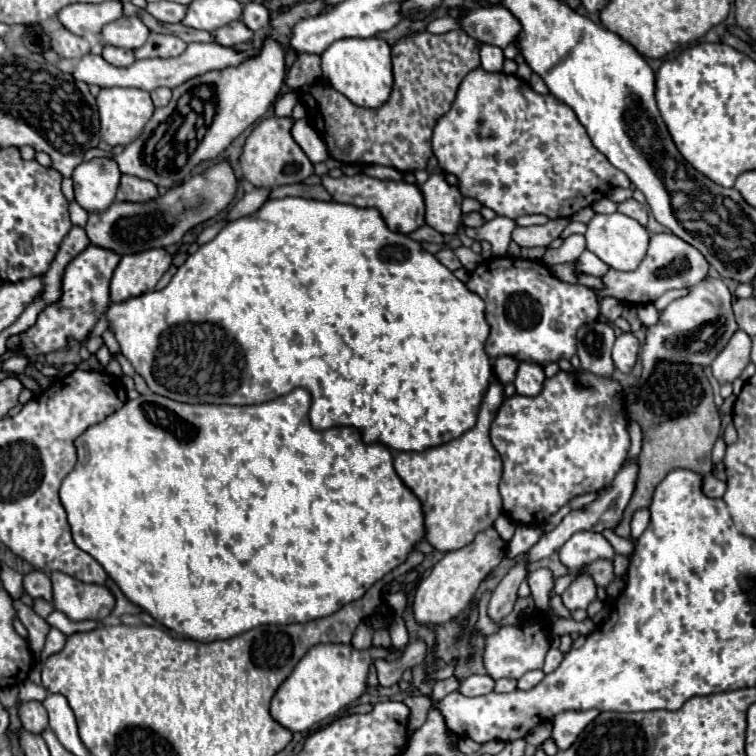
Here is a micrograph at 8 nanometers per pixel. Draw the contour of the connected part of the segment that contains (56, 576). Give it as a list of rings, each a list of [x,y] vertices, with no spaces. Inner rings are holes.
[[[52,572],[50,578],[54,580],[54,606],[70,620],[104,620],[114,610],[116,600],[106,586],[86,584],[62,572]]]

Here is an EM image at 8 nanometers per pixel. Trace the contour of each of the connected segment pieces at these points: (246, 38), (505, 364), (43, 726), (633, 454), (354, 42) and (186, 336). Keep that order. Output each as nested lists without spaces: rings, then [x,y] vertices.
[[[236,20],[236,22],[230,22],[230,24],[214,30],[214,36],[216,36],[218,44],[236,46],[242,42],[250,42],[254,38],[254,32],[250,32],[250,28],[246,28],[246,24]]]
[[[502,356],[502,358],[494,360],[494,374],[496,374],[498,382],[502,382],[502,384],[514,382],[516,370],[518,370],[518,362],[510,356]]]
[[[40,702],[20,704],[20,720],[24,724],[24,730],[32,734],[42,734],[44,730],[48,730],[48,712]]]
[[[631,420],[628,425],[628,432],[631,440],[628,458],[637,458],[642,448],[642,430],[637,422]]]
[[[342,38],[322,52],[324,80],[362,108],[382,106],[392,92],[392,54],[390,46],[380,38]]]
[[[306,198],[268,200],[254,214],[226,224],[218,236],[200,246],[176,270],[170,284],[160,292],[148,292],[120,304],[110,304],[106,318],[112,324],[122,354],[146,380],[154,394],[188,404],[262,404],[288,394],[292,388],[306,388],[312,396],[310,422],[316,430],[354,426],[366,442],[382,442],[392,450],[422,452],[446,444],[476,424],[478,404],[492,380],[490,358],[484,350],[490,326],[484,320],[484,300],[470,292],[444,264],[426,252],[416,240],[388,230],[376,208],[356,208],[338,202]]]

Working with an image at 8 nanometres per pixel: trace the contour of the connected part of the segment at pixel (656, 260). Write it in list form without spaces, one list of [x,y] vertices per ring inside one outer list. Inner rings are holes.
[[[666,232],[666,234],[652,234],[648,254],[642,260],[642,264],[634,272],[620,272],[620,270],[608,270],[608,274],[602,278],[606,284],[606,290],[598,290],[604,296],[614,296],[626,304],[646,304],[656,298],[660,298],[670,288],[690,288],[704,280],[708,276],[708,262],[706,258],[688,242],[680,240],[678,236]]]

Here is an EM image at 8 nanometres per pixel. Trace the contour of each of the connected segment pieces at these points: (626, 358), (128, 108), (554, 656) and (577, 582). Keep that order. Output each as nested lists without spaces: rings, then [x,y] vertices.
[[[626,332],[626,334],[620,334],[616,338],[616,344],[614,344],[614,350],[612,350],[612,360],[614,360],[614,366],[620,370],[620,372],[632,372],[636,360],[638,360],[638,352],[640,352],[640,342],[638,338],[632,334],[632,332]]]
[[[102,88],[98,94],[100,136],[110,146],[136,140],[154,112],[152,98],[140,88]]]
[[[552,648],[548,654],[546,654],[546,662],[544,662],[544,672],[546,674],[550,674],[550,672],[554,672],[556,668],[558,668],[558,664],[562,662],[562,658],[564,658],[564,654],[558,650],[558,648]]]
[[[578,572],[572,584],[562,594],[564,606],[574,612],[578,608],[586,608],[592,600],[596,600],[596,584],[588,572]]]

